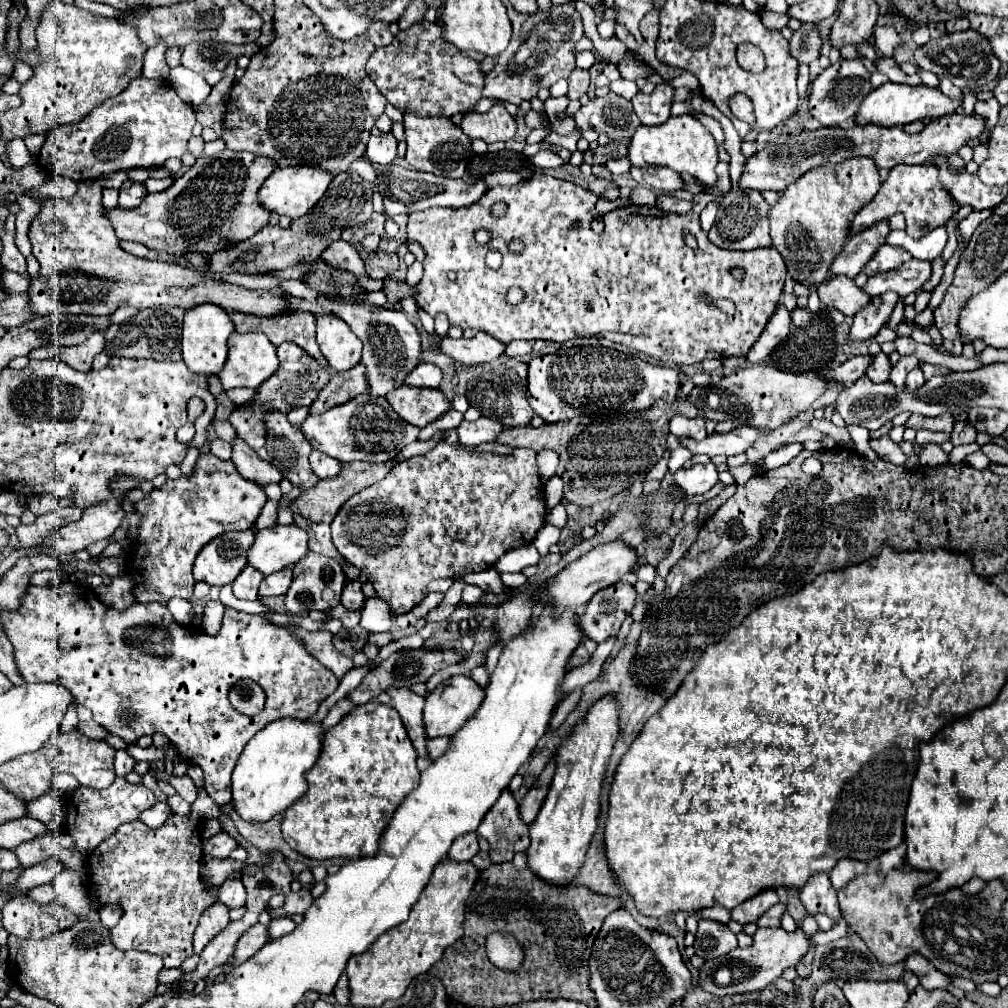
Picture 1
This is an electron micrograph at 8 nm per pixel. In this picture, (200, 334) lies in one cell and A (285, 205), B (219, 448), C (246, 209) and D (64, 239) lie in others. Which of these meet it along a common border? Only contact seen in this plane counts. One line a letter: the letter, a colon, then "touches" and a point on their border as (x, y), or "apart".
A: apart
B: apart
C: apart
D: touches (210, 303)

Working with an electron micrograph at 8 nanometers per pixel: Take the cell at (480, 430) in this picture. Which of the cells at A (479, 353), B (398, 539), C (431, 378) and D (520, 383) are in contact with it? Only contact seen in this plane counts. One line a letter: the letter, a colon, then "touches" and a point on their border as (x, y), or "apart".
A: apart
B: touches (457, 436)
C: apart
D: touches (493, 419)

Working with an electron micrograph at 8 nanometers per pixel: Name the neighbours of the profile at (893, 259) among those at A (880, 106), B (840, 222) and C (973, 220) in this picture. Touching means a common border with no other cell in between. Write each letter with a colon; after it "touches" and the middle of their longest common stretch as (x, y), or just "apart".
A: apart
B: apart
C: apart

